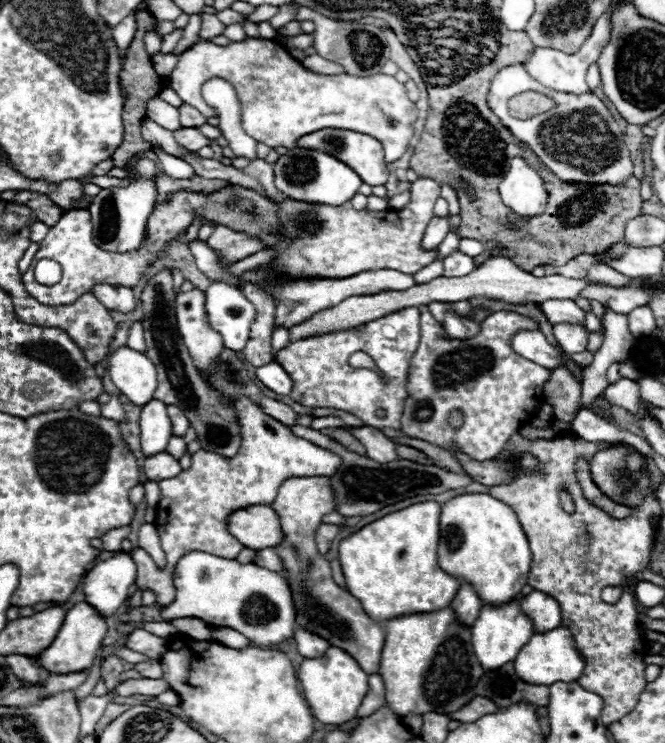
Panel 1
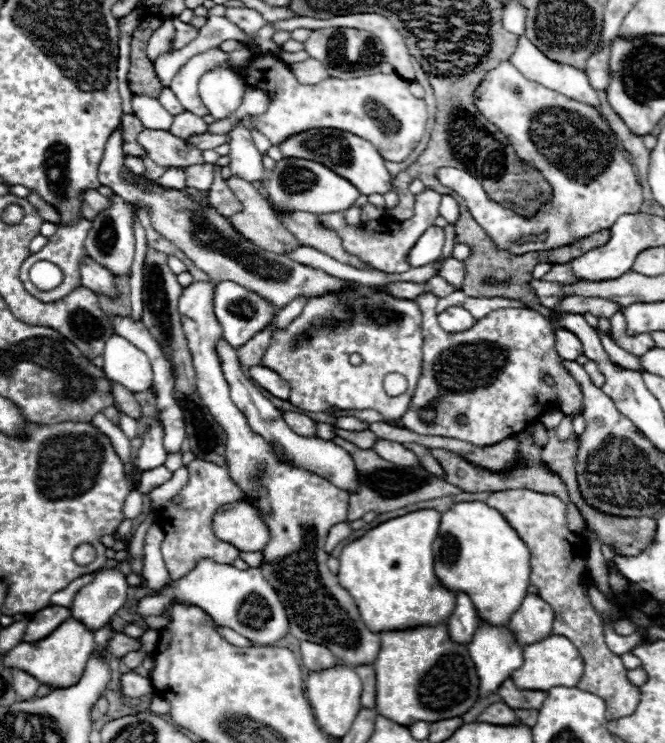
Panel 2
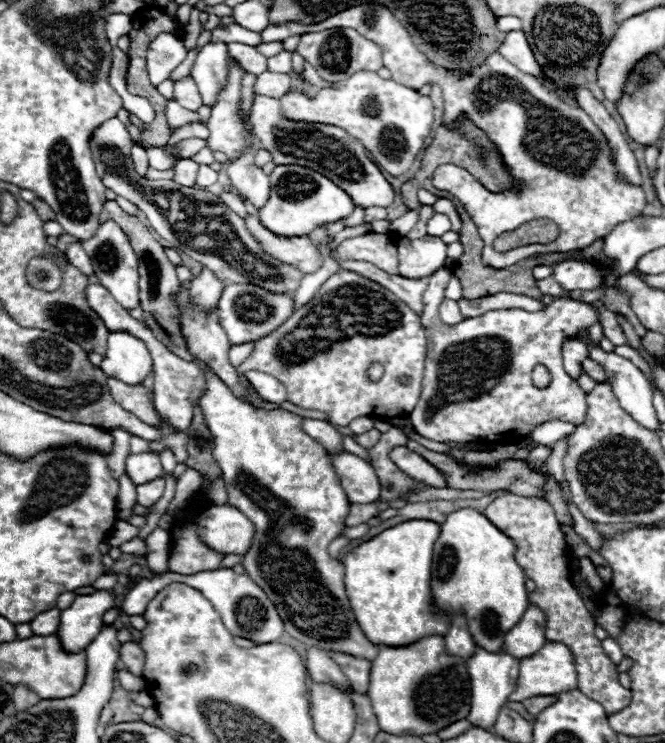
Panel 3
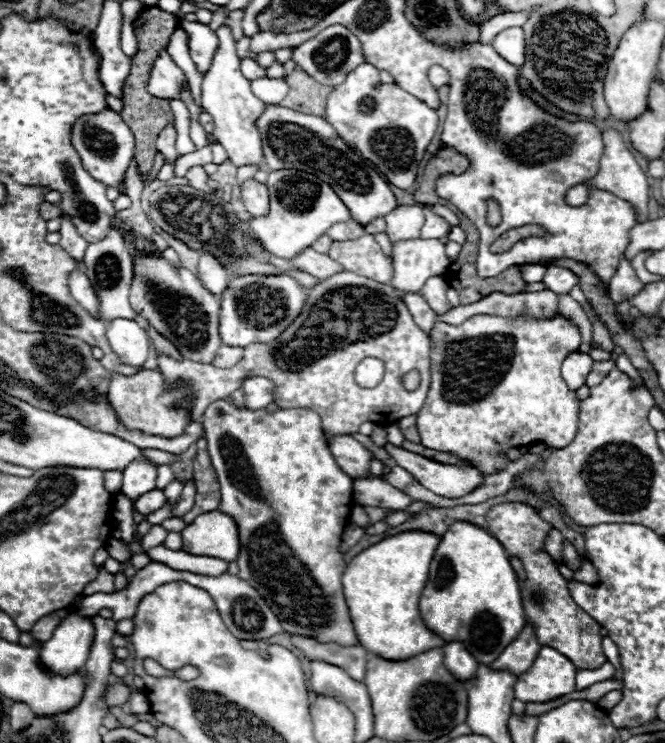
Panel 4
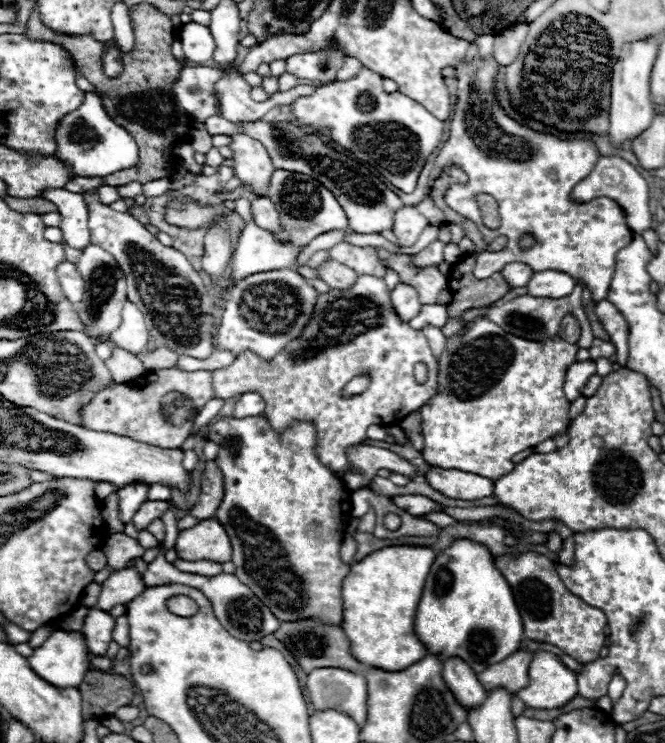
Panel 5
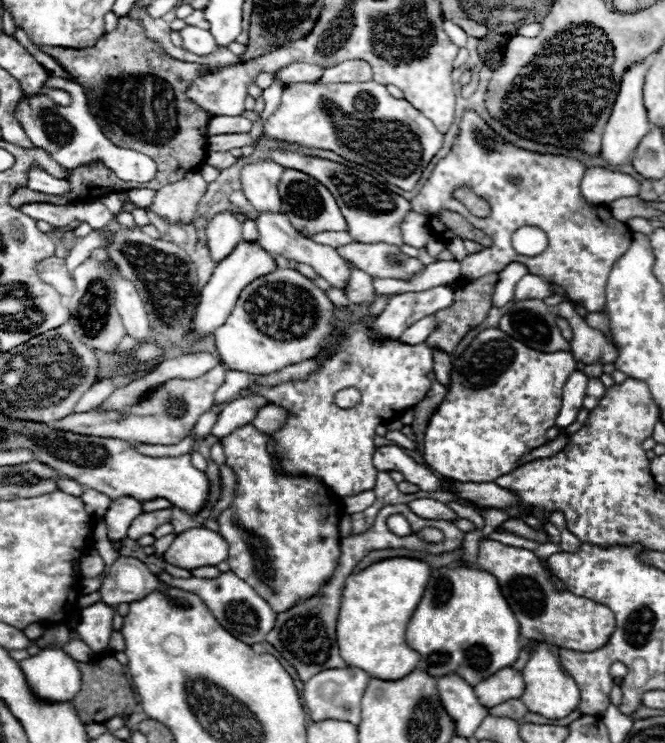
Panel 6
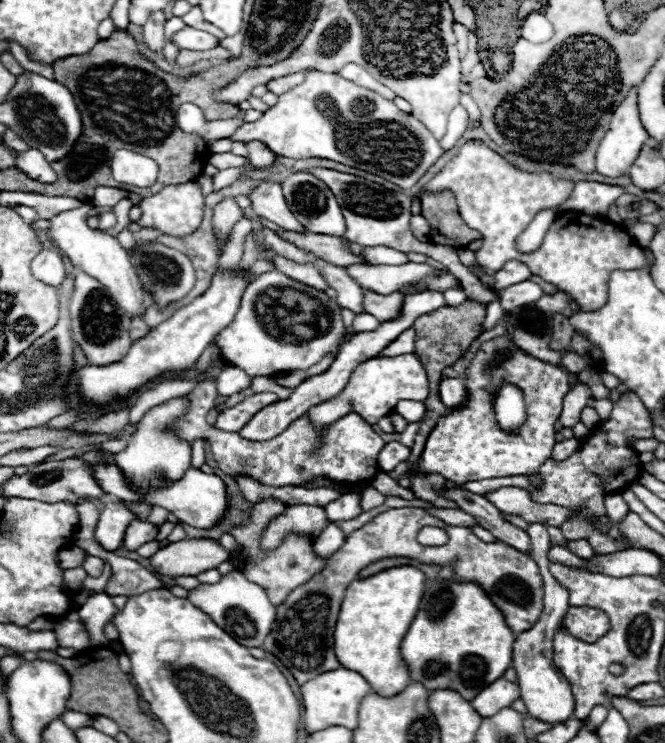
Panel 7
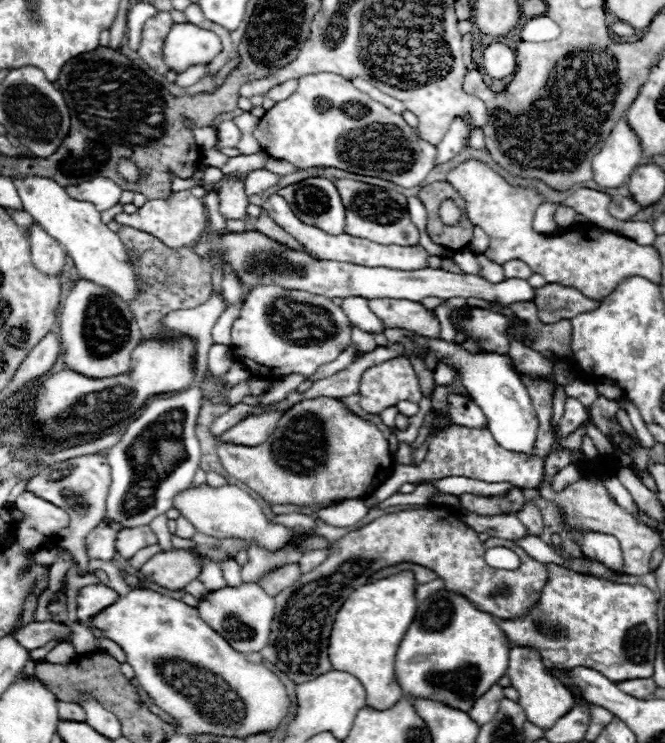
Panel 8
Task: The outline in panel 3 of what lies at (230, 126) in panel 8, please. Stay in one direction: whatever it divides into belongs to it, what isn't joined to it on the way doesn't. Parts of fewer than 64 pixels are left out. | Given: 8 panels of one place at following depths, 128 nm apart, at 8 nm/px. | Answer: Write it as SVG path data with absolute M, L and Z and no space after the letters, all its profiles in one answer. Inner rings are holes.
M356 72L348 80L322 88L314 98L290 90L280 98L280 104L286 120L332 124L356 136L366 146L372 160L394 176L412 166L434 122L434 108L428 96L420 96L416 90L394 80L384 80L376 72Z

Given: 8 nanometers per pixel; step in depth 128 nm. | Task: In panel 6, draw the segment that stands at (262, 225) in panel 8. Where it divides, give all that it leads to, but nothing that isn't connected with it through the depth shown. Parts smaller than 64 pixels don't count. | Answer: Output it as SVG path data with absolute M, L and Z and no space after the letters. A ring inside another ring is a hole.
M346 244L336 248L338 254L350 262L354 268L368 272L372 278L396 278L410 280L420 270L426 268L418 258L410 258L392 244Z

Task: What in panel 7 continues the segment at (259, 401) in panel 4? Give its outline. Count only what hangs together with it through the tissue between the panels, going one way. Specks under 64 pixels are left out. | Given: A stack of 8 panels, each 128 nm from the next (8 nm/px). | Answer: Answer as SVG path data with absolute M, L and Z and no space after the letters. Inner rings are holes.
M262 392L262 394L254 394L248 396L246 400L242 400L240 404L228 408L226 412L218 414L214 428L222 430L222 432L240 432L240 428L244 428L244 424L248 424L248 420L264 406L276 402L278 396L272 392Z

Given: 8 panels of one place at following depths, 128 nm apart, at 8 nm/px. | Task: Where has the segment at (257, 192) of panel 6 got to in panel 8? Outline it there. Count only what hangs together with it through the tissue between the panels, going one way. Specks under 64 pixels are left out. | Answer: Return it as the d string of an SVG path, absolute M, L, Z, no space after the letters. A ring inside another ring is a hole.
M272 194L270 198L266 198L262 208L268 212L268 216L272 216L272 220L276 220L276 224L280 224L290 236L294 236L300 244L304 244L310 252L314 252L322 260L338 260L338 262L350 262L350 264L362 264L362 266L388 266L388 268L400 268L400 270L416 270L416 268L428 266L426 264L428 252L422 246L394 246L394 244L384 246L364 238L352 238L346 233L336 236L326 234L314 226L308 226L296 218L296 214L290 210L290 206L280 194Z

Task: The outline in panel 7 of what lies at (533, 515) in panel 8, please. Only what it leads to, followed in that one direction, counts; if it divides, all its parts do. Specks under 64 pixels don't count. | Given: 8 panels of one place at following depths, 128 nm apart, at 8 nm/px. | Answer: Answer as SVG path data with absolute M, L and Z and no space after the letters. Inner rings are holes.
M530 524L528 526L528 536L530 536L530 544L532 544L532 560L536 560L540 574L544 578L544 612L540 616L540 620L526 632L516 636L514 642L514 654L512 654L512 666L516 668L518 674L518 686L520 686L520 698L524 700L528 714L532 714L534 718L542 720L542 722L552 722L558 724L560 720L568 720L568 716L574 714L574 694L572 688L568 684L568 680L564 680L564 676L560 676L558 668L552 664L552 652L554 652L554 634L556 628L560 624L560 616L564 616L566 608L568 608L568 590L556 582L556 578L550 574L548 566L548 550L550 550L550 538L548 538L548 530L542 524Z

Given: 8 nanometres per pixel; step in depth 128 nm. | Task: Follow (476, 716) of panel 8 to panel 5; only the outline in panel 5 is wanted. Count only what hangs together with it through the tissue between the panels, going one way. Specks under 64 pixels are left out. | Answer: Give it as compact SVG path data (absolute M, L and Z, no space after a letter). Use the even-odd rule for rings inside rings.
M518 648L508 660L502 660L500 664L494 664L492 668L486 668L478 674L478 680L486 690L494 686L504 686L508 692L516 694L520 688L528 684L528 666L532 662L534 652L526 648Z

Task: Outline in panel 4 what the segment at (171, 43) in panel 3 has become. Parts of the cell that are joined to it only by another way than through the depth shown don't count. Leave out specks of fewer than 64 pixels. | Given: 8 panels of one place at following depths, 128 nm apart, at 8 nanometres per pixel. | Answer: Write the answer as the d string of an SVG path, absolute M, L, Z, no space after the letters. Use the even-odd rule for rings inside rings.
M160 50L148 80L148 92L158 98L178 98L178 84L184 80L184 72L170 58L168 50Z

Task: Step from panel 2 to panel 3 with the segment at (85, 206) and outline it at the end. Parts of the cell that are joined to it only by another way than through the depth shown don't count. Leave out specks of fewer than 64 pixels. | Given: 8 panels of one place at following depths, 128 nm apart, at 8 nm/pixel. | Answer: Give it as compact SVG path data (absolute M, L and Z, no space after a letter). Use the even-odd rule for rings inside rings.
M106 200L104 202L104 212L100 214L100 220L108 220L114 218L126 232L126 236L132 242L132 248L136 250L138 256L138 274L140 274L140 308L144 312L144 322L148 328L152 328L154 336L170 350L176 352L176 356L184 358L184 360L194 360L192 354L188 352L186 340L182 336L182 328L180 328L180 310L176 306L176 292L180 290L180 282L176 278L176 270L172 266L172 262L166 258L164 248L152 238L152 234L148 232L146 226L142 226L142 222L134 216L128 216L126 212L116 212L116 202L114 200Z

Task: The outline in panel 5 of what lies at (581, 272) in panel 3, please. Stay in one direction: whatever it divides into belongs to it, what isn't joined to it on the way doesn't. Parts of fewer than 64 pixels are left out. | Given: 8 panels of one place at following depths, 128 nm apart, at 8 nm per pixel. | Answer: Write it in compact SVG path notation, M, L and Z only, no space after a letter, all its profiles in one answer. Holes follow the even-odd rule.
M542 270L534 272L528 282L528 294L540 298L564 298L576 286L576 280L566 272L558 270Z

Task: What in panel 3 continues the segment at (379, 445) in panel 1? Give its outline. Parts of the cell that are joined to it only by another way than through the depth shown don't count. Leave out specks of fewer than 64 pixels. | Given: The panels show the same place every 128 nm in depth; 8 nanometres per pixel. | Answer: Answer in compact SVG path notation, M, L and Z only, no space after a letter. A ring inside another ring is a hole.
M396 446L392 448L390 452L390 460L406 474L410 474L412 478L416 480L422 480L434 488L446 488L446 482L442 478L442 474L432 466L428 464L420 454L408 450L406 446Z

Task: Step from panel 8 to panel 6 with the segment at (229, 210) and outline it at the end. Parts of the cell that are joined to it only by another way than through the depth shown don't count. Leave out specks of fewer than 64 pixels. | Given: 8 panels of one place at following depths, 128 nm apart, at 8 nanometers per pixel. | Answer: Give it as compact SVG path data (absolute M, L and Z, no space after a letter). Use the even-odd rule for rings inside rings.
M222 212L216 214L210 224L208 224L208 250L212 252L212 260L218 264L220 260L224 260L228 254L232 254L232 250L240 244L242 240L242 224L236 220L236 216L232 212Z

